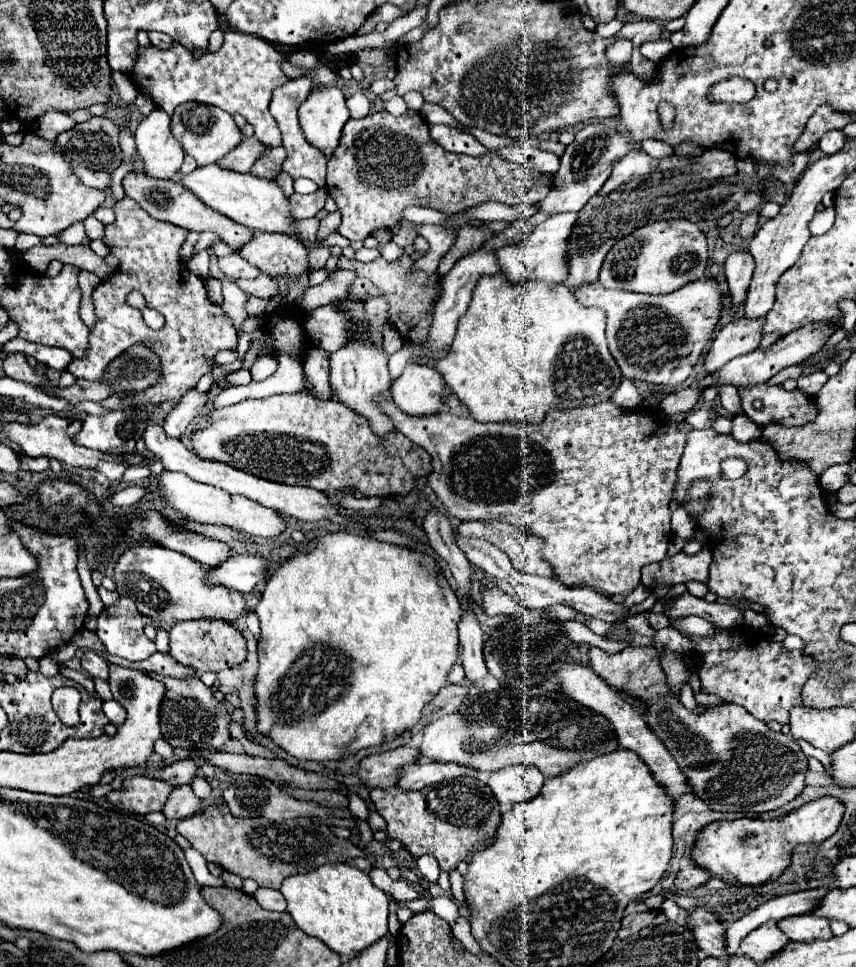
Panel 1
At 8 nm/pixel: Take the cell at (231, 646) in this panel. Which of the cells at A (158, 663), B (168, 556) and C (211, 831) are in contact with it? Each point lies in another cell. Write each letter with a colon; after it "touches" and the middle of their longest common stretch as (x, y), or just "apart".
A: touches (183, 663)
B: touches (203, 617)
C: apart

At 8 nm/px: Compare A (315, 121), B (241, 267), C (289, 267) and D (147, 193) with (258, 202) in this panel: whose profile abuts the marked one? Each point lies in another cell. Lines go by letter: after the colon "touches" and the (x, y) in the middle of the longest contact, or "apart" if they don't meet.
A: apart
B: apart
C: touches (273, 232)
D: touches (211, 207)

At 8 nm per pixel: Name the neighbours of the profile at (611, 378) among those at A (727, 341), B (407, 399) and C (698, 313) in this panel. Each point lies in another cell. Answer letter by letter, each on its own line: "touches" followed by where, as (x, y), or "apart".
A: apart
B: touches (436, 371)
C: touches (604, 332)

